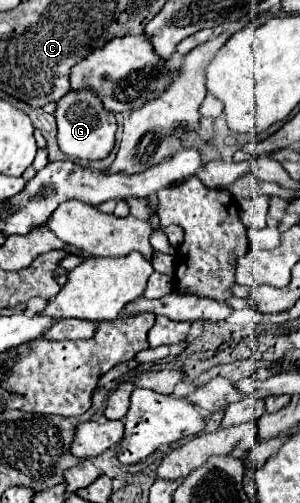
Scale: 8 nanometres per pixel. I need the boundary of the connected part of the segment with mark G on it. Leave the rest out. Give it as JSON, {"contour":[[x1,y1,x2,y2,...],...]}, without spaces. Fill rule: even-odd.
{"contour":[[83,88,83,90,69,90,59,102,57,102,57,110,55,110,55,118,57,118,57,140,59,140,59,148,73,158,81,158,81,160,101,160,105,158,113,146,115,146,115,132,117,132,117,120,115,114,109,112,95,90]]}

